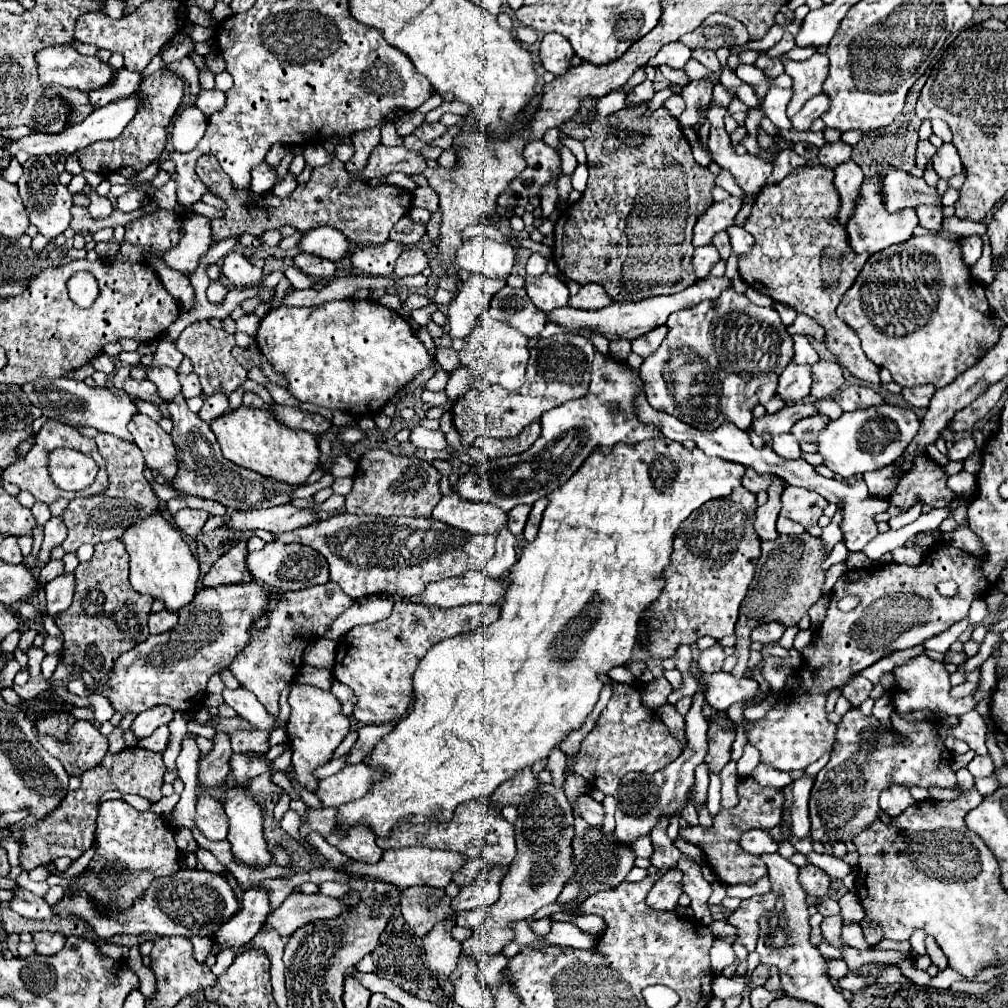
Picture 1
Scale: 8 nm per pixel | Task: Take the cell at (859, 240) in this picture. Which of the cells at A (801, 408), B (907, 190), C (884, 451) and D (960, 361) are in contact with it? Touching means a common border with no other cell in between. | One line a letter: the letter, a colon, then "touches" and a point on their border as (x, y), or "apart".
A: apart
B: touches (884, 199)
C: apart
D: touches (891, 245)

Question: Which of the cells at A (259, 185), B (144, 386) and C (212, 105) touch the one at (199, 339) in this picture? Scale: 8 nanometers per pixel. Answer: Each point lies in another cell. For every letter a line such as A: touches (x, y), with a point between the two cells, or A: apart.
A: apart
B: apart
C: apart

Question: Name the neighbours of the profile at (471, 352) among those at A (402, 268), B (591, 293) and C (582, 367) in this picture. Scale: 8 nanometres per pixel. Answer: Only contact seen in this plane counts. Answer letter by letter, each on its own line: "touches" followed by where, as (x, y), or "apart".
A: apart
B: apart
C: touches (503, 387)

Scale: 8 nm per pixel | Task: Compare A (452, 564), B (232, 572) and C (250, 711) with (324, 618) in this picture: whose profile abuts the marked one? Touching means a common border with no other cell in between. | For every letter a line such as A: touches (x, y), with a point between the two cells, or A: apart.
A: touches (341, 589)
B: apart
C: touches (258, 700)

